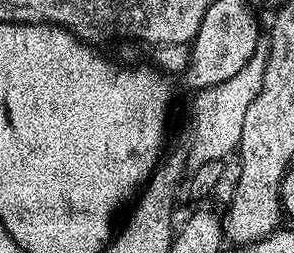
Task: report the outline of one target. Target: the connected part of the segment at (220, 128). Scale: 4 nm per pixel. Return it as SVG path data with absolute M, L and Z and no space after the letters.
M260 40L247 65L237 71L236 75L214 86L199 88L194 93L194 138L190 141L190 161L188 157L191 170L199 169L204 163L225 162L237 150L240 135L244 131L244 115L248 112L252 99L260 95L269 54L269 40Z

